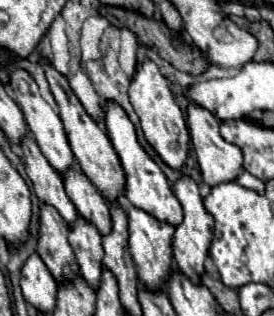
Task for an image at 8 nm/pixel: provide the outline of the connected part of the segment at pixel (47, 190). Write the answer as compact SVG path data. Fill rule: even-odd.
M23 138L21 142L23 154L25 154L25 168L27 168L27 176L31 178L33 186L35 186L35 194L43 204L55 206L57 212L63 216L63 220L71 226L79 212L75 208L75 204L69 200L63 180L61 176L51 168L51 164L45 160L45 156L41 154L37 142L33 138Z

